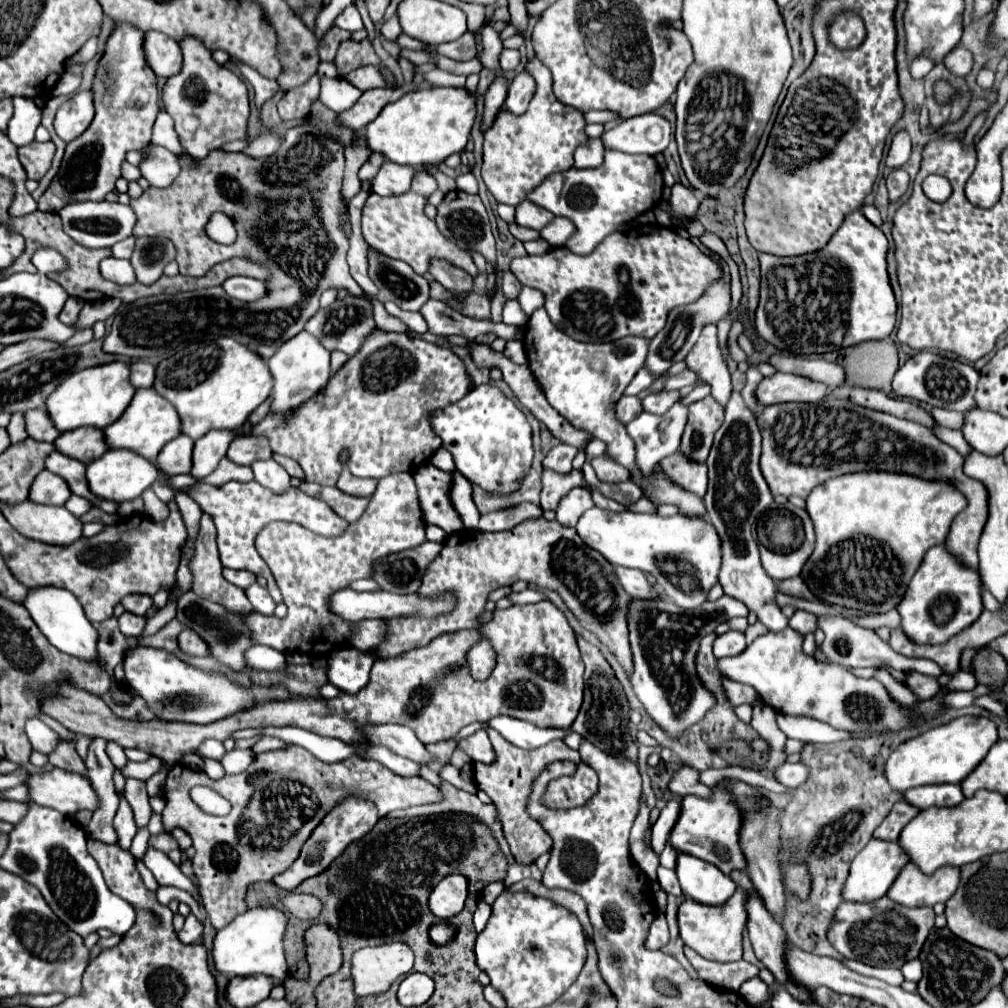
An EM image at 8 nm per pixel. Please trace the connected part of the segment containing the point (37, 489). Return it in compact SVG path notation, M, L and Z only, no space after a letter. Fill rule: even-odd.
M44 469L36 475L36 479L30 487L28 499L32 503L40 503L40 505L64 505L70 495L72 493L70 493L66 481L54 473L50 473L48 469Z

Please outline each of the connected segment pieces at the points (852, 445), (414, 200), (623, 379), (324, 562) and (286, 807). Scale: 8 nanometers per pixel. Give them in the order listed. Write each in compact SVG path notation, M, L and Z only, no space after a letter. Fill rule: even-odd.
M830 399L830 405L820 403L820 407L800 403L770 405L770 409L758 413L758 421L762 433L760 469L774 497L796 495L806 499L824 481L858 471L906 473L926 481L954 485L966 497L968 505L952 523L946 549L962 565L976 569L978 539L988 517L988 495L984 493L984 485L964 475L964 457L954 447L942 443L930 429L840 399Z
M418 173L412 181L412 189L406 194L392 197L380 197L376 193L370 193L370 197L366 199L366 205L362 209L362 233L364 239L378 249L380 253L394 257L394 259L402 259L408 265L412 265L416 269L416 273L426 273L428 263L432 257L444 257L448 261L452 261L454 265L466 269L472 277L478 275L478 269L472 261L472 257L468 253L464 253L464 249L452 245L434 225L432 219L428 219L424 215L424 207L427 202L428 195L434 193L438 189L436 179L428 173Z
M538 309L530 315L524 331L524 347L528 355L528 367L536 381L540 383L548 403L576 429L588 431L592 437L606 443L606 455L630 471L632 481L644 491L650 501L658 505L676 505L686 517L704 517L706 509L700 497L690 493L666 479L660 471L646 477L636 465L636 445L628 437L626 429L620 427L614 415L614 405L622 397L624 389L630 385L634 375L644 367L648 355L650 339L644 337L624 337L610 343L580 343L566 333L562 333L548 317L546 309Z
M392 473L382 477L372 495L372 503L366 507L362 517L356 523L350 523L344 535L336 539L326 541L298 523L268 523L256 537L256 549L280 585L284 603L288 605L288 615L281 619L250 613L244 619L244 625L250 629L252 641L256 645L268 645L280 653L298 651L310 653L312 657L326 657L326 653L350 647L350 637L356 623L336 615L330 609L330 597L336 591L346 589L356 579L372 577L374 561L404 549L418 547L424 541L426 521L410 473Z
M290 745L286 749L260 753L246 771L226 775L218 781L210 779L204 771L190 769L182 763L174 765L164 785L166 807L162 811L162 821L166 831L182 827L186 833L190 833L192 845L196 847L192 867L200 883L204 907L212 925L222 929L234 921L234 917L246 911L244 893L248 883L270 881L284 873L298 859L302 845L308 841L316 825L320 825L322 819L346 797L362 797L372 801L378 805L378 817L384 817L396 809L438 803L442 801L442 791L422 777L402 777L392 773L378 761L344 759L338 763L324 763L304 747ZM194 785L208 785L214 791L220 791L220 795L232 803L232 811L226 817L200 811L188 795ZM272 793L276 797L276 813L258 815L258 825L246 821L244 815L254 797L260 795L260 805L264 805Z

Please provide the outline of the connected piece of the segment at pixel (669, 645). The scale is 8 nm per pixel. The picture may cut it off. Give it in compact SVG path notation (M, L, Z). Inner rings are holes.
M722 595L712 603L704 601L694 611L680 609L666 599L632 601L632 613L628 613L630 645L634 655L632 687L652 721L660 725L670 737L682 737L688 727L704 719L704 715L716 705L716 695L704 687L696 671L696 655L700 647L698 637L704 637L704 633L712 633L720 621L746 615L746 605L730 595Z

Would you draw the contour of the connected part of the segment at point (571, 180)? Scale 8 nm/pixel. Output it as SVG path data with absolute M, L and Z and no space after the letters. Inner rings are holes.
M606 151L604 163L596 169L568 169L568 171L560 171L554 175L548 175L540 187L536 187L528 199L534 201L536 205L552 211L554 215L564 215L568 219L572 219L578 227L578 233L572 235L566 243L566 247L578 255L590 253L606 235L614 233L620 225L636 219L638 215L654 209L660 205L662 201L662 189L664 189L664 181L662 181L662 171L656 163L654 157L640 157L640 155L628 155L628 153L620 153L620 151ZM600 201L606 201L606 211L600 207Z

